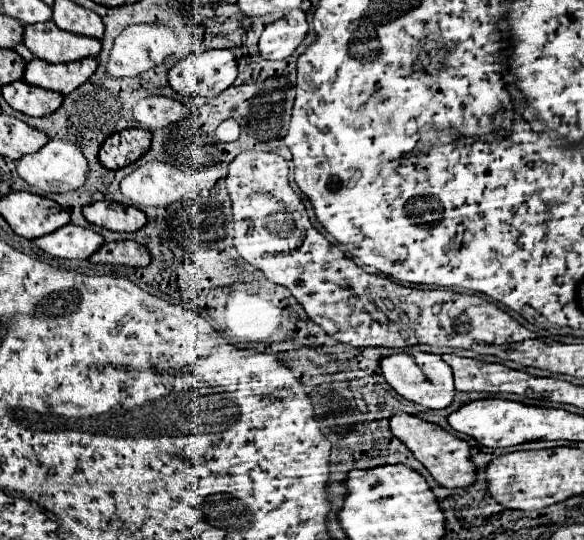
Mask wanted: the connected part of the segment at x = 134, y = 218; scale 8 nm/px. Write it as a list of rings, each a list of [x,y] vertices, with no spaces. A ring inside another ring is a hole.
[[[97,201],[83,207],[83,217],[93,225],[111,231],[139,231],[147,223],[145,213],[137,207],[125,207],[111,201]]]

